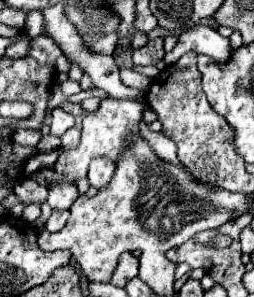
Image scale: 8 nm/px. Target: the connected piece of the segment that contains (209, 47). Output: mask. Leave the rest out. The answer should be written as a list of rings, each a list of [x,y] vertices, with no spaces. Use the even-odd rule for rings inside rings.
[[[195,25],[195,27],[191,27],[179,35],[179,41],[173,47],[173,51],[165,55],[165,63],[171,65],[173,61],[177,61],[187,51],[209,55],[215,61],[225,61],[225,57],[229,57],[229,49],[231,49],[229,39],[221,37],[213,27]]]

